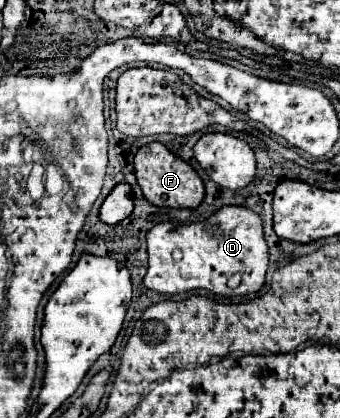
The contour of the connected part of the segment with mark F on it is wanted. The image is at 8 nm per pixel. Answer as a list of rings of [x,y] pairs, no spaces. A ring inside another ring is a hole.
[[[150,142],[142,146],[134,156],[134,172],[138,186],[142,188],[144,198],[154,206],[170,206],[170,208],[196,208],[204,198],[204,184],[196,170],[174,156],[164,144]]]

